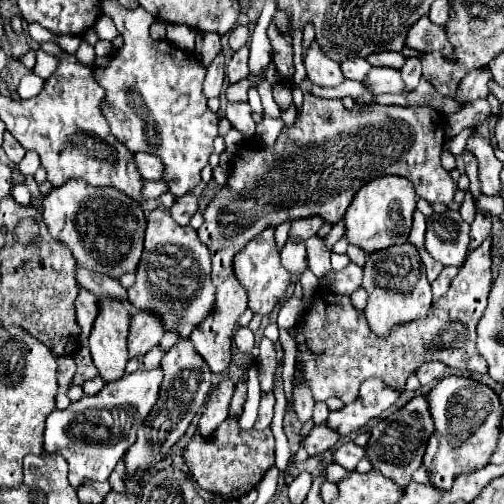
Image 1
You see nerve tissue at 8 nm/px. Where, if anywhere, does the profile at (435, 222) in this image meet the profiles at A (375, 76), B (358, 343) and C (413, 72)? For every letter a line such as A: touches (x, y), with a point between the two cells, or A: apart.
A: apart
B: touches (465, 259)
C: apart

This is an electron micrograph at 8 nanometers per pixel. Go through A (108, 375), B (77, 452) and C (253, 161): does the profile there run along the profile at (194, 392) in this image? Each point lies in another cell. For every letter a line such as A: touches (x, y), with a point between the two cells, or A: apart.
A: apart
B: touches (150, 411)
C: touches (201, 356)

